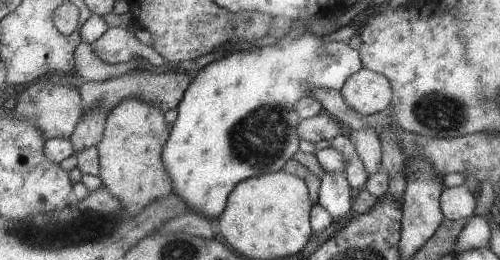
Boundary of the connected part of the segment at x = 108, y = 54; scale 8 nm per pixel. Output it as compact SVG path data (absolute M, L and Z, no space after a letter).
M126 25L109 26L107 31L91 43L93 52L105 64L121 64L137 56L148 61L152 66L161 66L163 58L135 39L132 30Z

